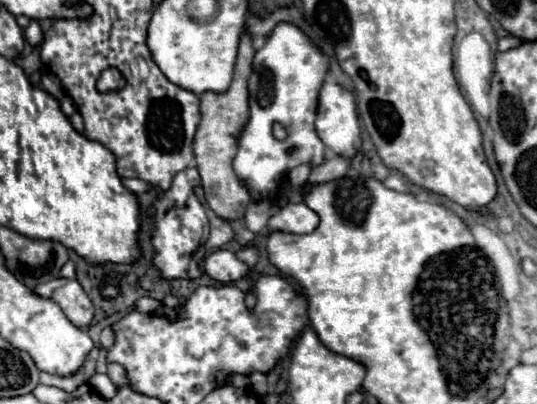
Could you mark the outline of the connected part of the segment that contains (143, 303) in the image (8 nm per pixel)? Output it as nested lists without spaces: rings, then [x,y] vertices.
[[[142,297],[142,299],[136,301],[136,309],[140,313],[154,313],[158,307],[162,307],[162,301],[152,299],[152,297]]]

